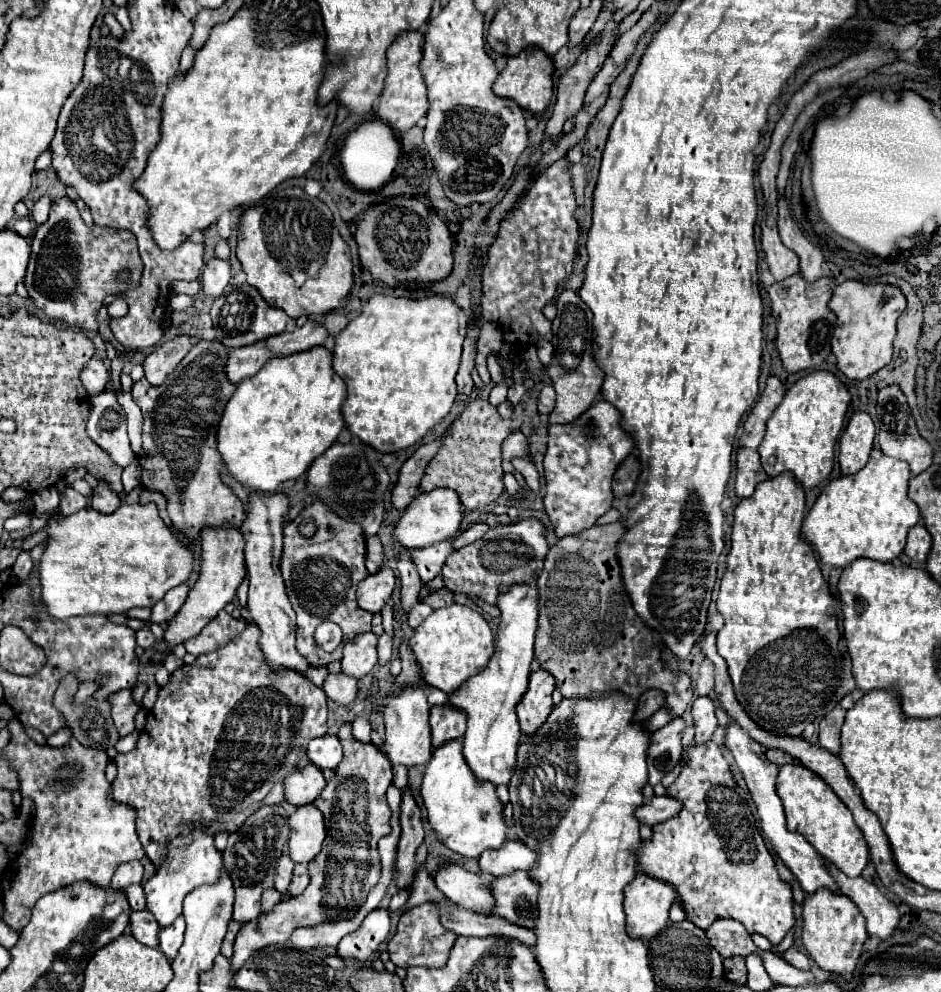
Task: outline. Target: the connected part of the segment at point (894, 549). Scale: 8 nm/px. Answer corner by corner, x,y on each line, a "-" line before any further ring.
883,455
881,459
869,459
867,465
857,475
843,475
831,481
815,501
807,519
803,521
803,537
815,547
819,561
831,567
847,567
851,561
859,557
869,557
875,561
893,561
903,553
907,533
921,519
917,503
913,503
907,495
907,485
911,479
911,469
905,461

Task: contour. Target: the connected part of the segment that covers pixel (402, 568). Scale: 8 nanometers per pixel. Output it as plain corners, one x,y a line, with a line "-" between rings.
407,549
399,553
397,569
399,569
399,579
401,579
401,607
405,613
409,613
409,609
419,601
419,589
423,587
423,581

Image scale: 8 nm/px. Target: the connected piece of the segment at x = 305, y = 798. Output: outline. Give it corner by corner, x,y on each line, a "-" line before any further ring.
309,763
305,769
289,775
289,781
285,781
285,799
295,807
309,805
321,795
325,785
327,781
323,777
323,771
317,765

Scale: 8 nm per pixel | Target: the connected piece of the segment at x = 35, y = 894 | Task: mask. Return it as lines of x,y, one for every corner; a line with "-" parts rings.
15,717
9,721
7,729
11,739
1,753
19,775
21,795
35,803
29,843
17,855
17,861
7,865
1,877
5,903
3,921
21,931
43,895
83,879
109,887
121,863
143,861
147,853
135,833
137,811
111,797
111,783
105,779
105,767
109,763
105,751
83,747
77,739
61,747
39,747
27,737
21,721

